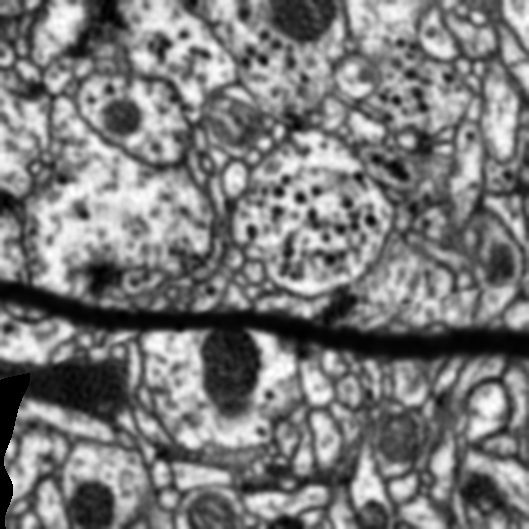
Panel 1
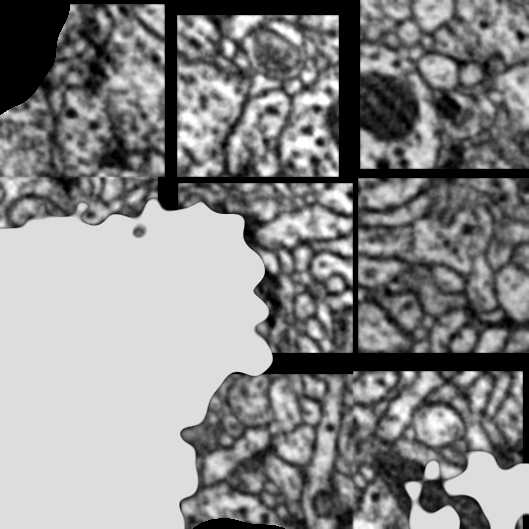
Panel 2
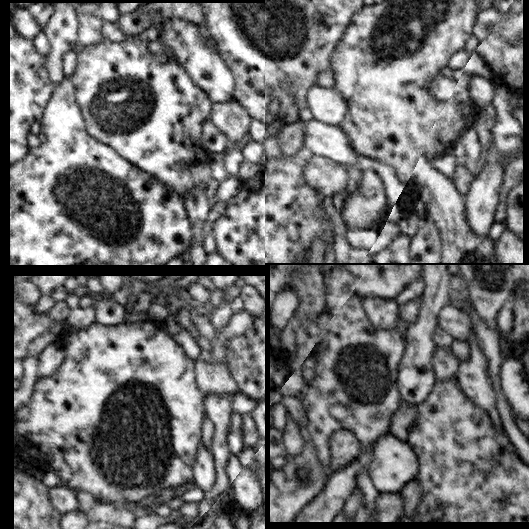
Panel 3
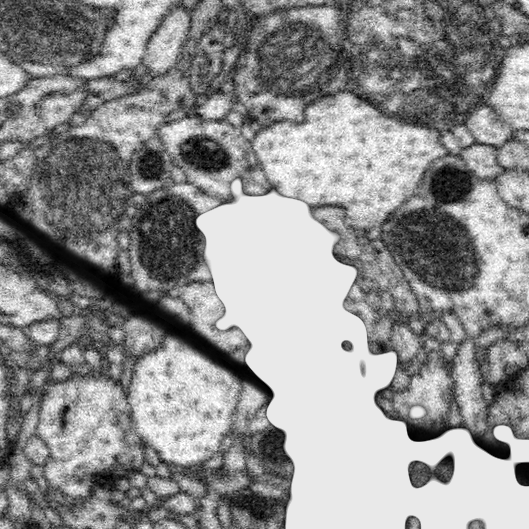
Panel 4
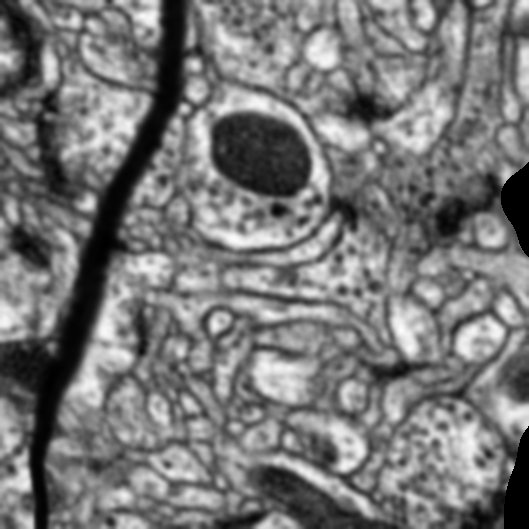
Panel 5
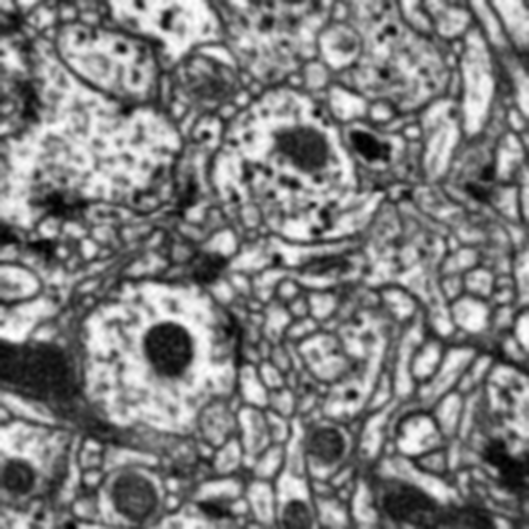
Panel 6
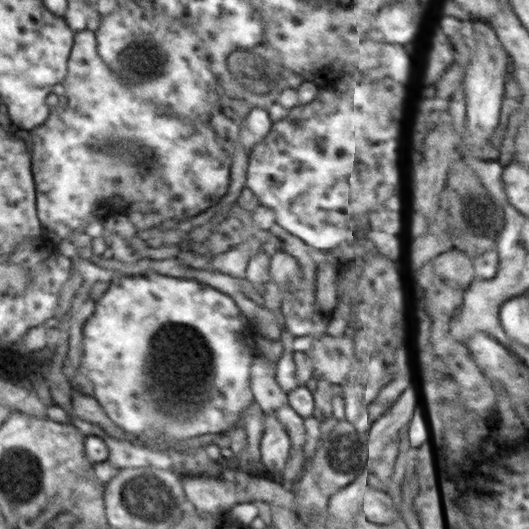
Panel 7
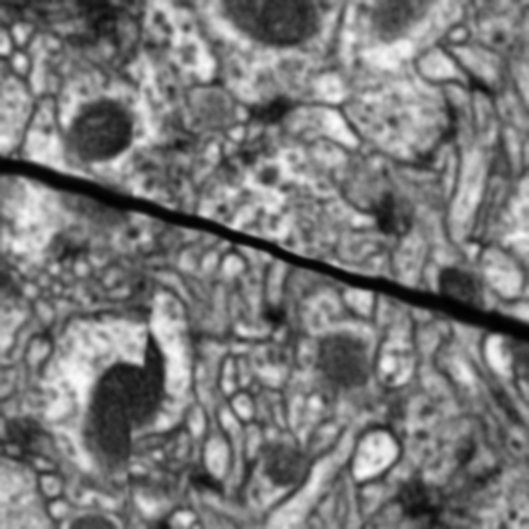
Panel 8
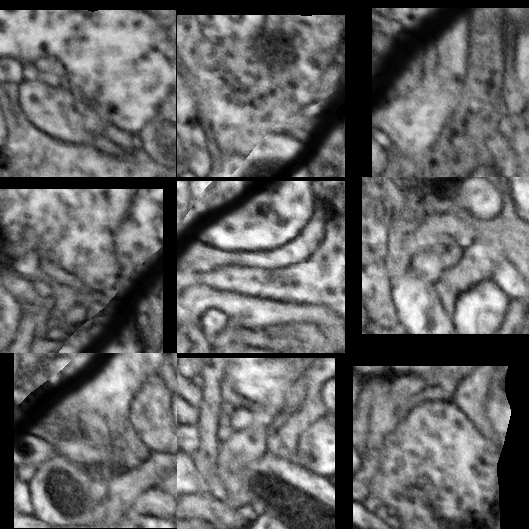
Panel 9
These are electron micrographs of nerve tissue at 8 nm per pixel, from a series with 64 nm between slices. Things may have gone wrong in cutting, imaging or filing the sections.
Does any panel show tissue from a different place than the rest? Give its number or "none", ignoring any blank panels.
4

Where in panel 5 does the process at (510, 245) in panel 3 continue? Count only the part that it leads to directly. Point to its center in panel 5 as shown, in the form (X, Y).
(493, 233)

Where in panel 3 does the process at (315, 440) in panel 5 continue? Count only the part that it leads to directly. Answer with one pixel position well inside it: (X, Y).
(394, 466)

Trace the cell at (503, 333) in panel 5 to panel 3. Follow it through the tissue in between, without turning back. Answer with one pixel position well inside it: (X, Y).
(514, 383)

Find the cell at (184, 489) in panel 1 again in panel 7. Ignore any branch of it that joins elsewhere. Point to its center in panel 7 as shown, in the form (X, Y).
(124, 456)

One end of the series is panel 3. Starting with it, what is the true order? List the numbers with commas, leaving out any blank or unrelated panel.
3, 8, 7, 1, 6, 2, 9, 5

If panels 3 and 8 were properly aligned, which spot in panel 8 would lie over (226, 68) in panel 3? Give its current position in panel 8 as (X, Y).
(208, 51)

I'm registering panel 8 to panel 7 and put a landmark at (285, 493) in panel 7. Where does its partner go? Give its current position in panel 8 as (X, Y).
(224, 500)

